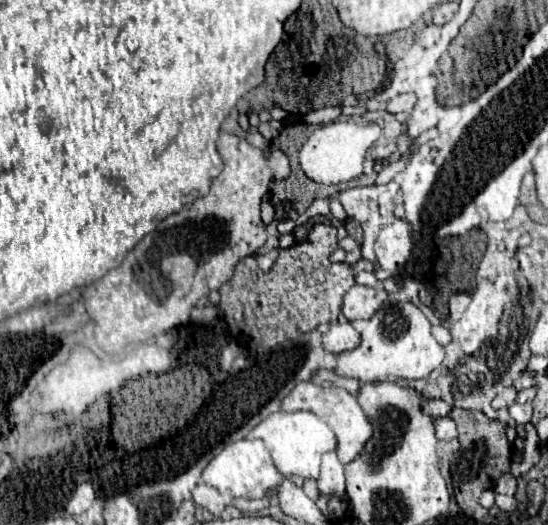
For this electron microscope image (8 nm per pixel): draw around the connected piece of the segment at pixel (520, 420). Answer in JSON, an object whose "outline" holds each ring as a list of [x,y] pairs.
{"outline":[[[512,402],[508,406],[508,412],[510,416],[516,420],[516,424],[526,424],[532,420],[532,406],[526,402],[526,404],[518,404],[518,402]]]}

